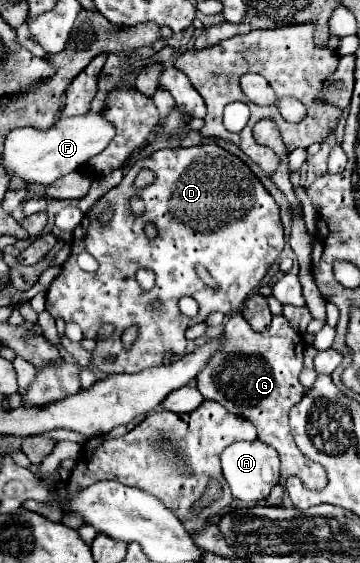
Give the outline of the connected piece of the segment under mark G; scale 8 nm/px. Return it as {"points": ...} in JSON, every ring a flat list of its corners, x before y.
{"points":[[231,314,229,320,225,322,225,344,209,358,209,362,203,366,203,370,197,374,197,388,203,394,205,400,215,400,219,402,225,410,229,410,235,416,247,418,255,424,259,440,273,446,279,452,281,458,281,476,289,478,289,476,299,476,305,486,309,488,321,488,325,486,325,470,321,466,317,466,315,462,309,462,299,450,297,446,293,446,293,438,289,432,289,410,293,404,299,402,301,394,303,394,303,386,299,382,299,372,303,368,303,350,305,350,305,342,301,338,299,332,295,332,289,322,283,316,273,316,269,330,265,332,253,332,249,328,249,324,245,322,245,318,241,314]]}

